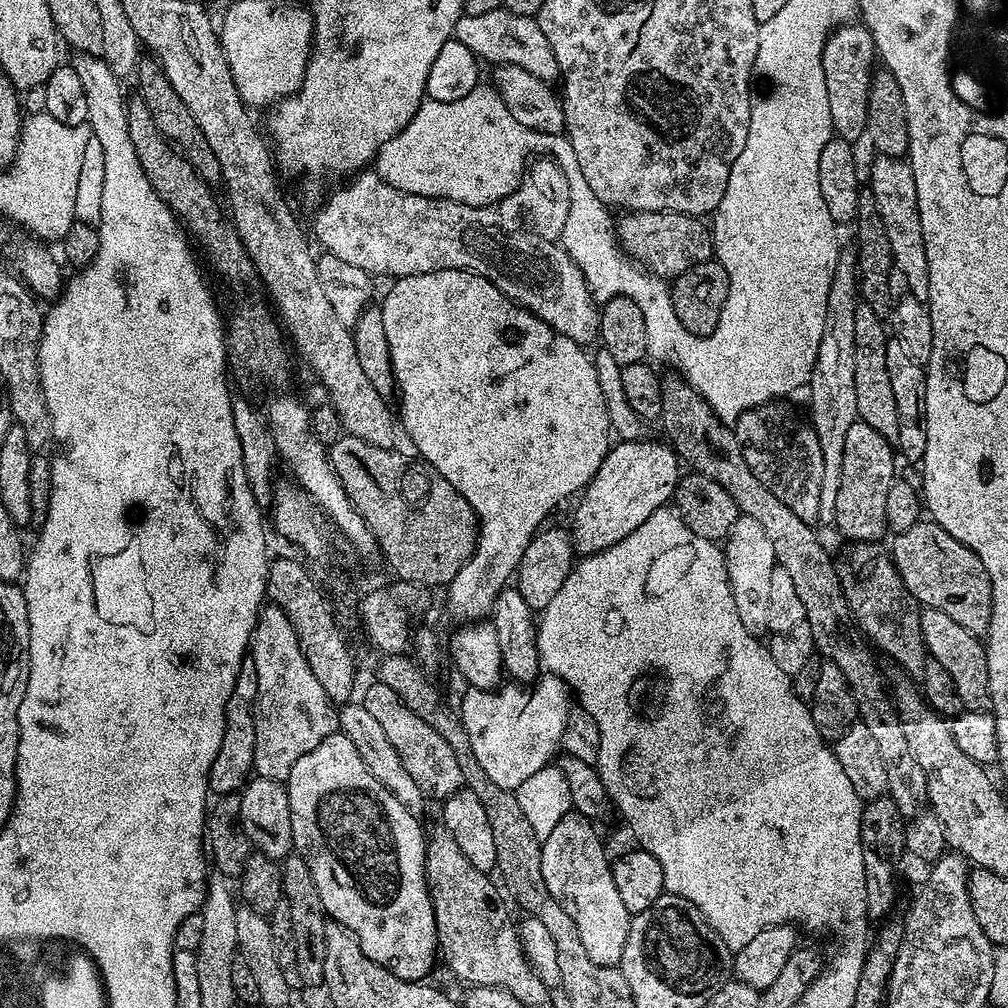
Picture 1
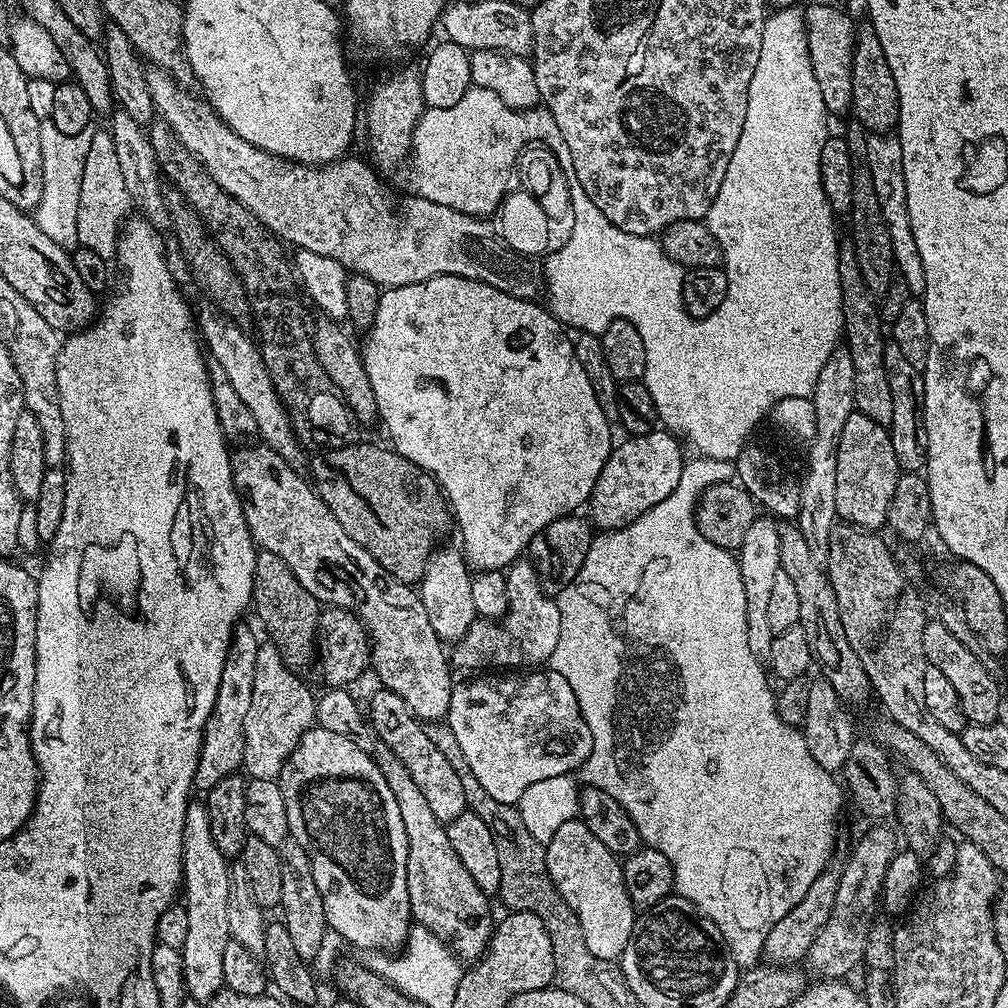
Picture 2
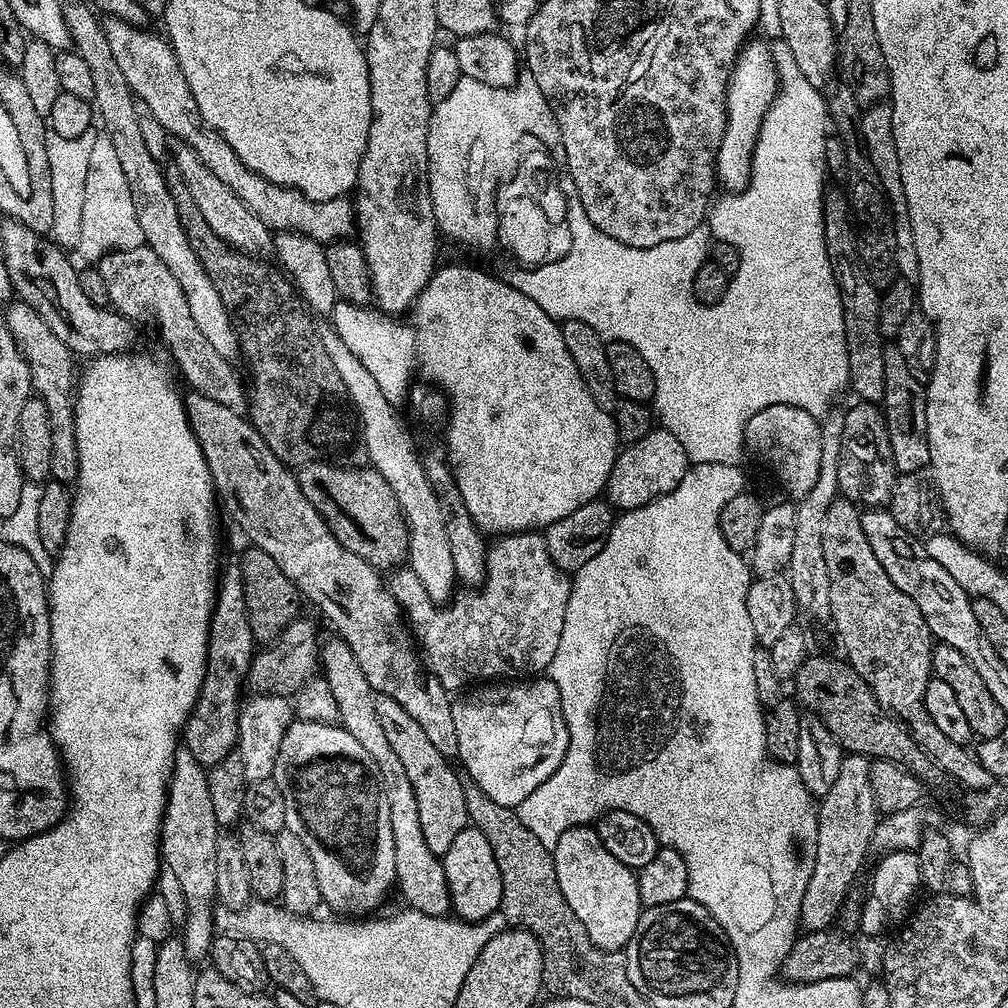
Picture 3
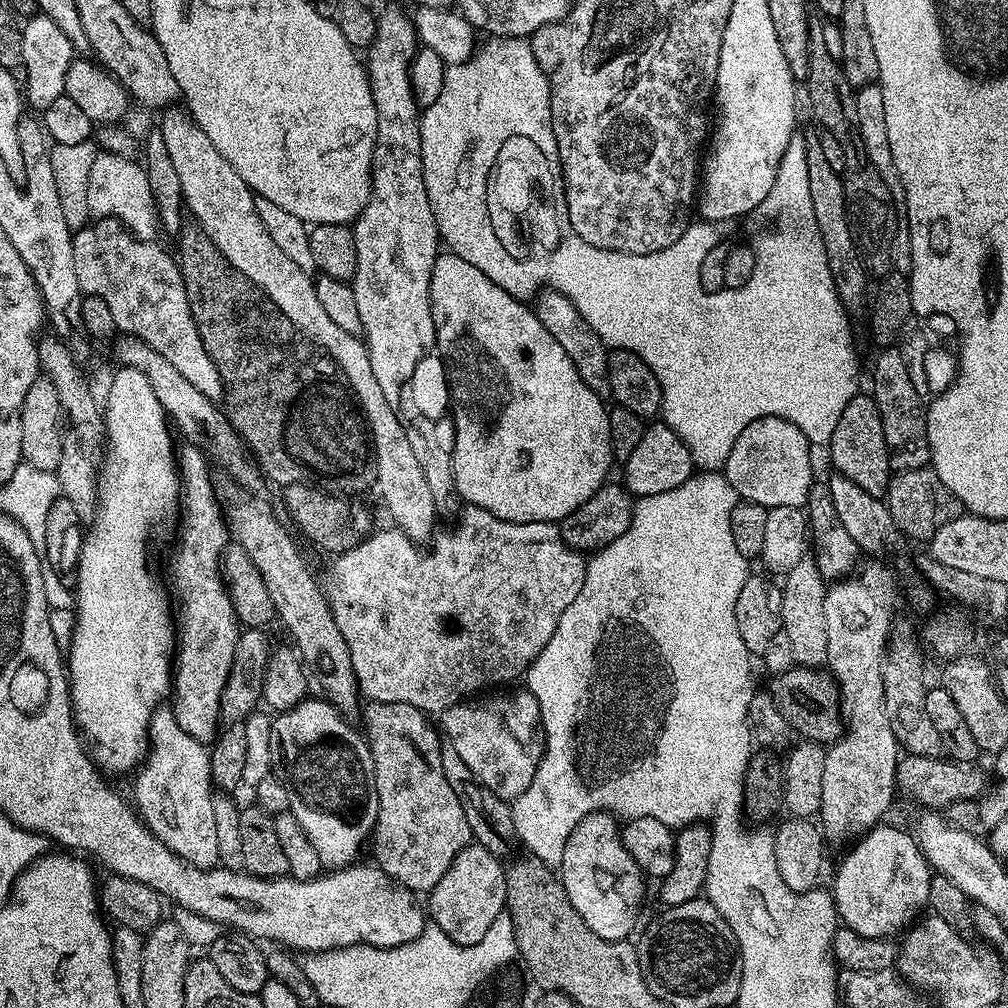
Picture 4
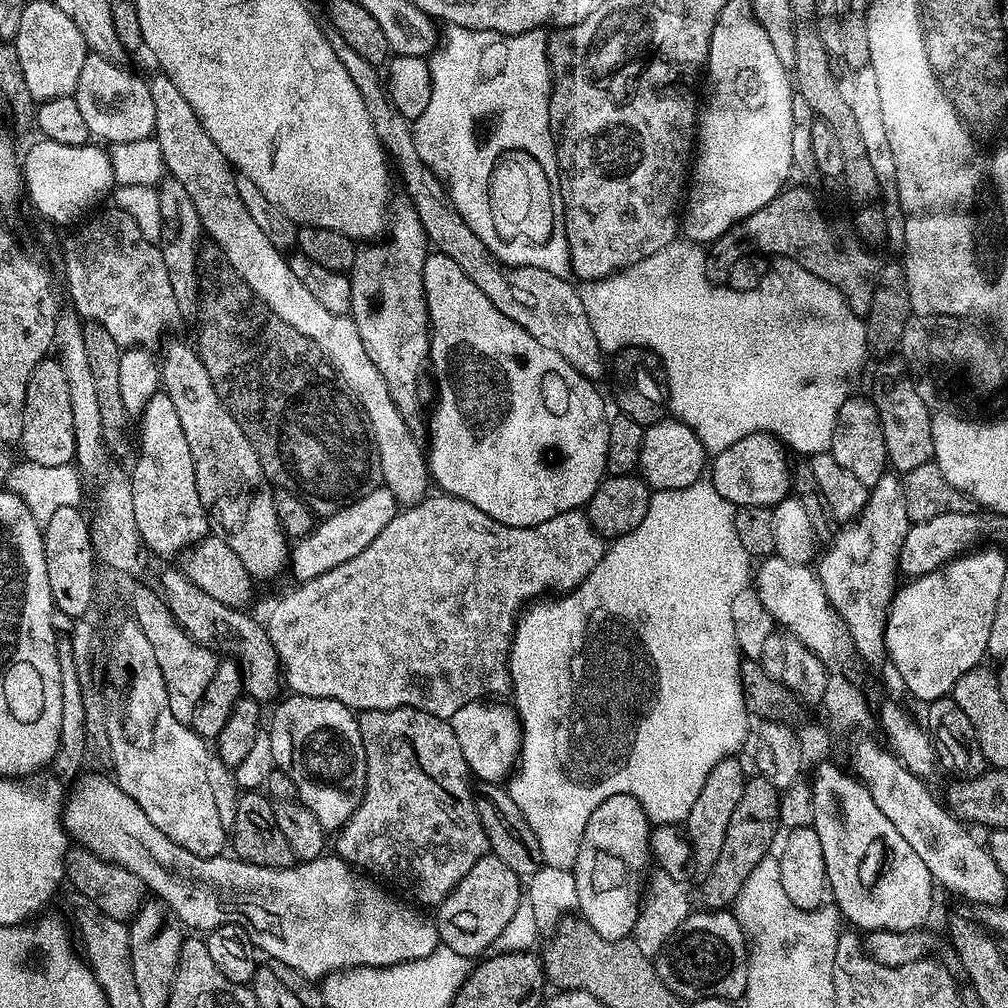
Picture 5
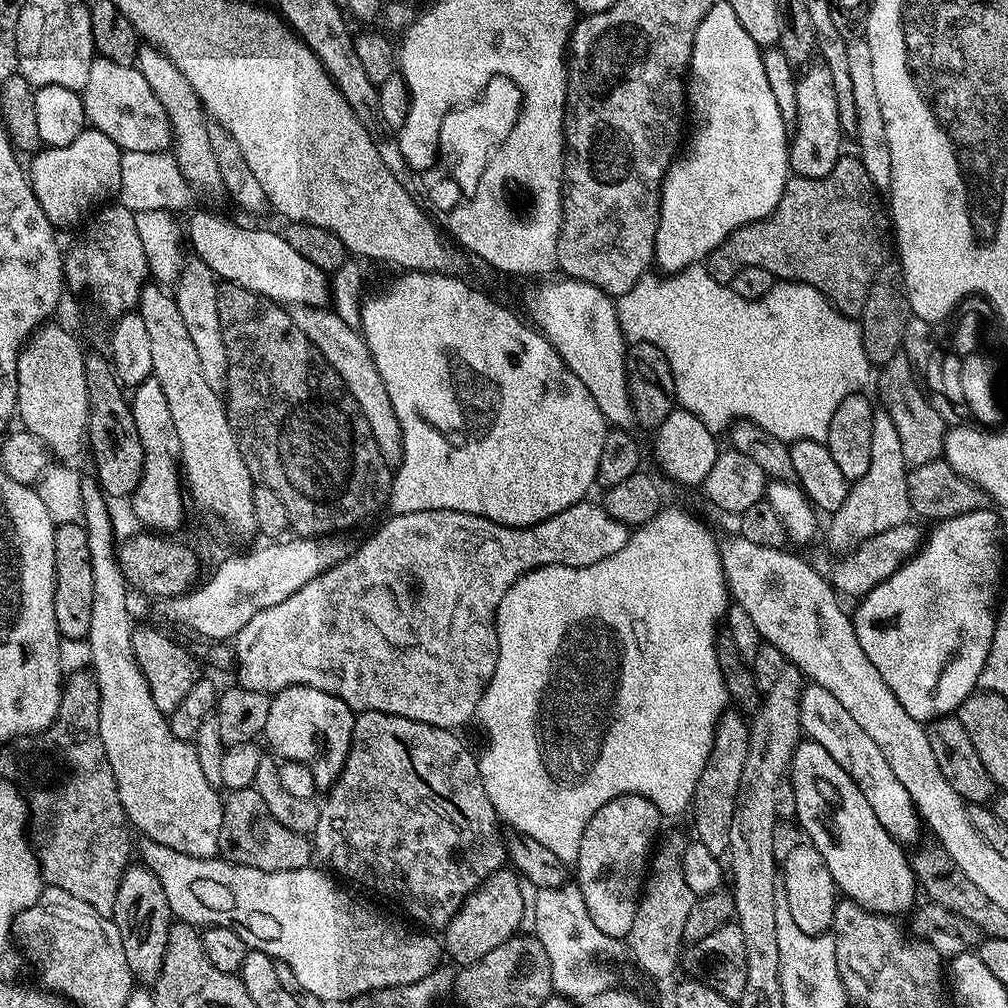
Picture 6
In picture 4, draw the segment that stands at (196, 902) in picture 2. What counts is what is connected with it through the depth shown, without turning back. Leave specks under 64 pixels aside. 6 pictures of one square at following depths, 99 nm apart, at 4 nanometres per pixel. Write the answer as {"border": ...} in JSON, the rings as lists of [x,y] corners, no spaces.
{"border":[[[161,706],[148,723],[148,754],[135,773],[134,804],[140,819],[175,856],[196,868],[214,868],[220,864],[208,754],[205,744],[190,738],[178,726],[171,707]]]}

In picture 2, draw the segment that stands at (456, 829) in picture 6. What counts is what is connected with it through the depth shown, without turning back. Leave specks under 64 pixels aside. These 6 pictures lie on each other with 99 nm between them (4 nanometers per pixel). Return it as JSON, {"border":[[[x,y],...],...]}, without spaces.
{"border":[[[380,686],[377,689],[377,692],[369,698],[368,704],[366,700],[366,716],[375,739],[377,736],[383,747],[394,750],[394,754],[402,758],[402,766],[410,770],[410,778],[414,778],[430,810],[434,810],[434,818],[438,818],[447,826],[454,818],[458,818],[458,814],[462,814],[468,808],[466,790],[462,790],[458,770],[454,770],[454,766],[450,766],[450,761],[446,759],[446,754],[442,754],[442,750],[438,750],[434,742],[430,742],[424,724],[417,720],[406,706],[406,702],[402,702],[402,698],[398,698],[398,694],[394,694],[389,688]]]}

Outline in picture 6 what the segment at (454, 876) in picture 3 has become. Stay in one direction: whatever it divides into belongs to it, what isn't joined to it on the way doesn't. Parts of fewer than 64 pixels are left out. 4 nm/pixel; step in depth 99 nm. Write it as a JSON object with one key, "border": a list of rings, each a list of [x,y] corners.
{"border":[[[505,866],[490,874],[475,890],[465,898],[464,904],[454,914],[447,928],[442,932],[442,948],[463,966],[490,954],[494,946],[521,931],[523,902],[520,889],[521,877],[511,867]]]}

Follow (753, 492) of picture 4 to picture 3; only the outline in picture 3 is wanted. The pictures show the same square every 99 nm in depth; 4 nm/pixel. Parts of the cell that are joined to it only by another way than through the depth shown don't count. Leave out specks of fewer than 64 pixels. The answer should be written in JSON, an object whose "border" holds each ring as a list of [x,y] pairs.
{"border":[[[775,404],[766,406],[754,418],[746,422],[744,447],[753,452],[764,464],[776,471],[780,484],[792,498],[805,496],[818,480],[818,470],[822,470],[821,421],[798,406]]]}

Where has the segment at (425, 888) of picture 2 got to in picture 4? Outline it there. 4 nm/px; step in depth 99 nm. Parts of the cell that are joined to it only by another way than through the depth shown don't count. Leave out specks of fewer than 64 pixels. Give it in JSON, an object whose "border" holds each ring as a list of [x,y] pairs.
{"border":[[[235,483],[220,484],[218,488],[218,499],[224,509],[224,518],[228,522],[228,531],[231,539],[240,544],[249,556],[254,566],[258,568],[258,574],[262,576],[262,581],[266,584],[266,590],[269,591],[269,602],[272,604],[272,611],[281,620],[286,627],[292,631],[292,636],[296,639],[295,647],[302,657],[305,665],[314,667],[320,671],[320,676],[324,679],[324,692],[329,704],[333,704],[341,714],[349,714],[361,707],[362,697],[360,688],[356,685],[356,675],[352,665],[352,655],[346,646],[346,640],[342,638],[342,632],[338,630],[338,624],[334,622],[332,610],[328,606],[325,593],[321,585],[316,584],[312,577],[312,572],[308,569],[308,564],[304,561],[304,556],[300,553],[295,542],[280,529],[280,524],[263,508],[260,504],[255,504],[252,500],[243,500],[240,497],[241,489]]]}

